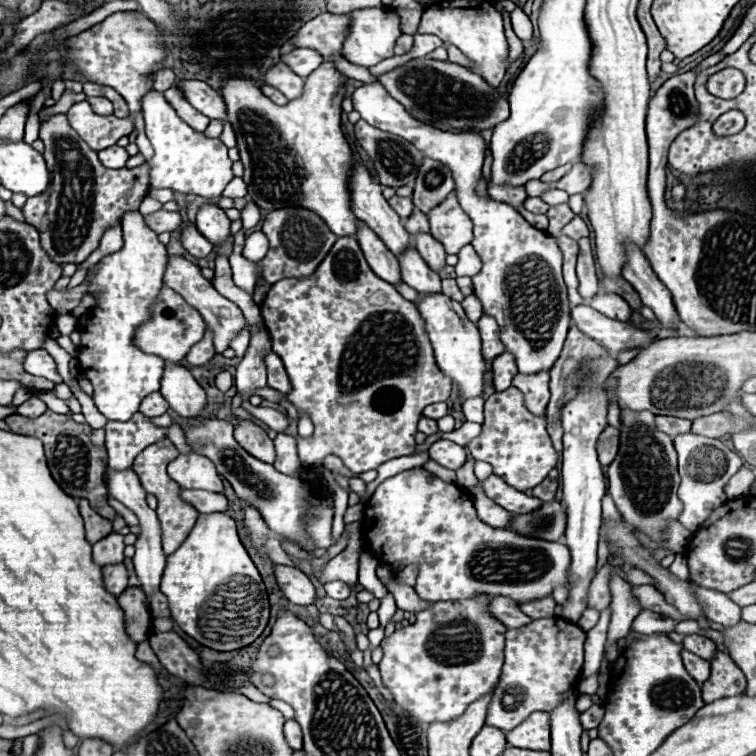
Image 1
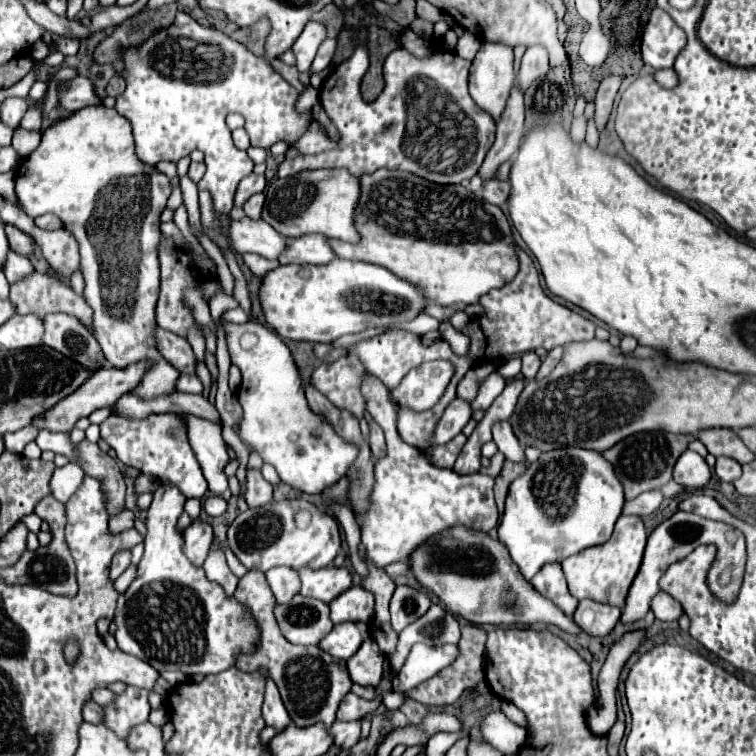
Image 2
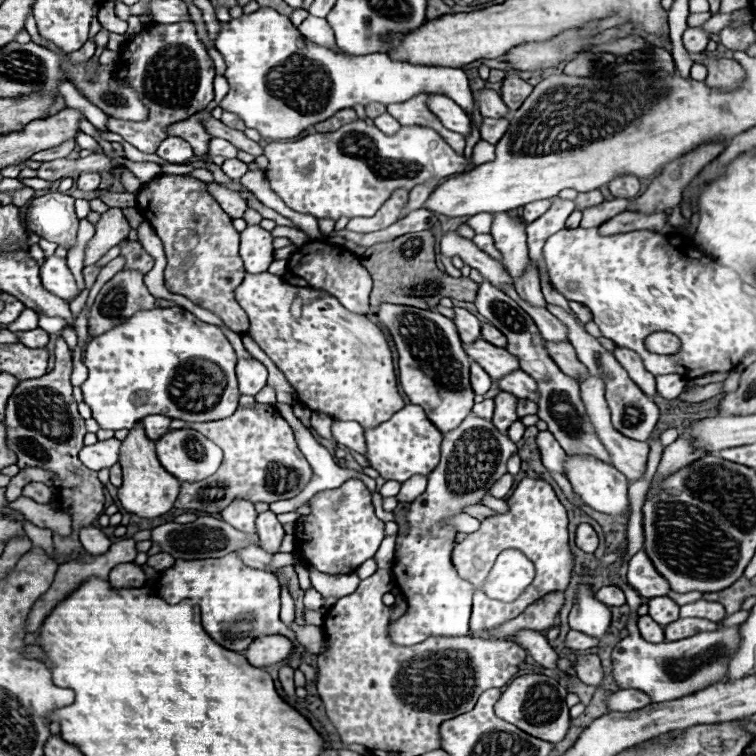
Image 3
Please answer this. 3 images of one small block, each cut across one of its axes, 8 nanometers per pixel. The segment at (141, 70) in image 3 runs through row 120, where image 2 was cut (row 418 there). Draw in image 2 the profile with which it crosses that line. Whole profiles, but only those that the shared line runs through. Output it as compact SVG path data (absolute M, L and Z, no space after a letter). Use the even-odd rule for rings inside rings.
M110 414L102 424L102 438L116 450L118 460L132 466L144 474L156 476L160 482L170 482L178 486L186 498L202 498L208 492L208 482L200 470L196 454L186 438L186 426L176 414L156 414L144 420L126 420L124 416Z

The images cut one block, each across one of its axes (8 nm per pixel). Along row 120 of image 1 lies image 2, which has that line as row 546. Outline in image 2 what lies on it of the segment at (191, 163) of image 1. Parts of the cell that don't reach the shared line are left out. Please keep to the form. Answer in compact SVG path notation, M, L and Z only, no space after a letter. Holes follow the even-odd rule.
M160 484L158 490L154 492L154 498L146 516L146 528L148 528L148 534L144 538L146 550L138 564L136 580L118 598L118 608L114 616L114 624L118 626L118 630L114 636L120 650L148 662L158 672L180 670L188 676L190 674L208 676L208 674L218 674L234 666L236 656L256 652L260 630L256 626L254 616L244 604L230 598L220 584L210 582L204 574L204 568L196 568L190 560L186 560L184 550L182 550L184 536L176 528L184 502L186 502L186 496L172 484Z

